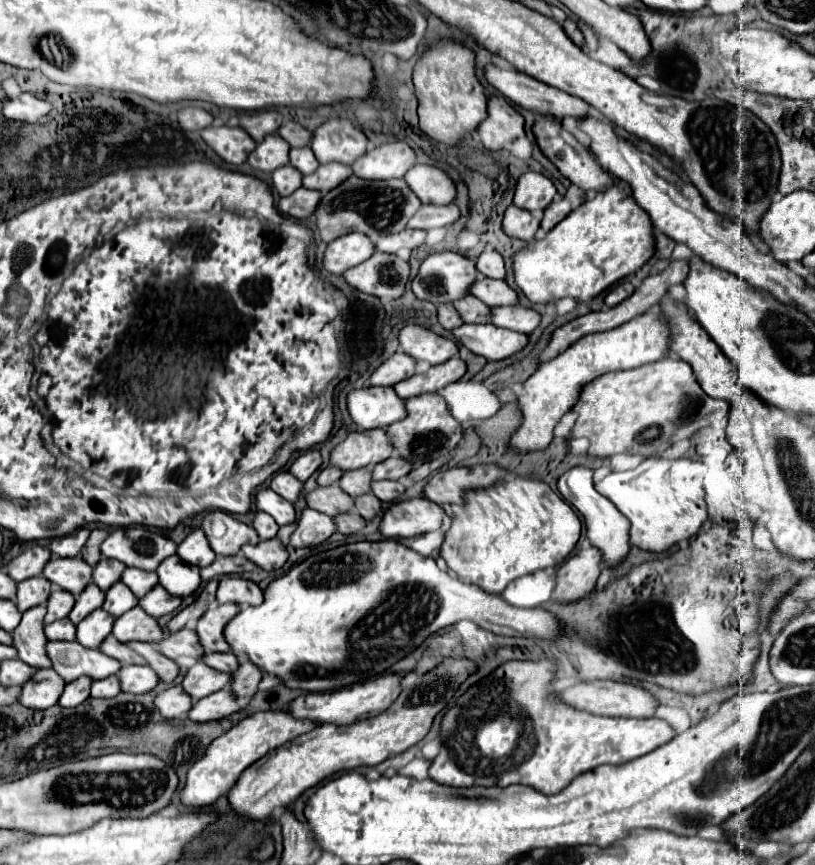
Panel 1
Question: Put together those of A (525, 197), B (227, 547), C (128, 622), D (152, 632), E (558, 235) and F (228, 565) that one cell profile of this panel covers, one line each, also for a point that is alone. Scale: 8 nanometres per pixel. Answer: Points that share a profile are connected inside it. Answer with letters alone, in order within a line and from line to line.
A
B
C D
E
F

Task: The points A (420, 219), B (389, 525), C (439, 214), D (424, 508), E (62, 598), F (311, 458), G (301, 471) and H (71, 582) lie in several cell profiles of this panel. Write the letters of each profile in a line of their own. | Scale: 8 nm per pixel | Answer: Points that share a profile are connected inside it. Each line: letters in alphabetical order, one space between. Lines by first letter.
A C
B D
E
F G
H

